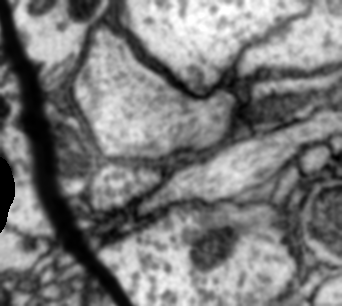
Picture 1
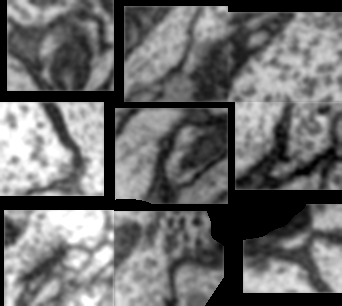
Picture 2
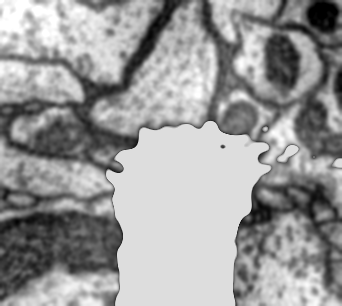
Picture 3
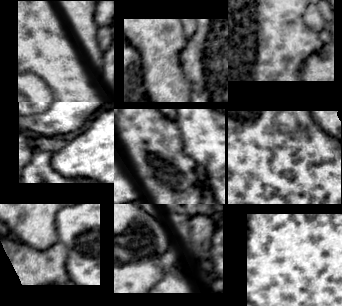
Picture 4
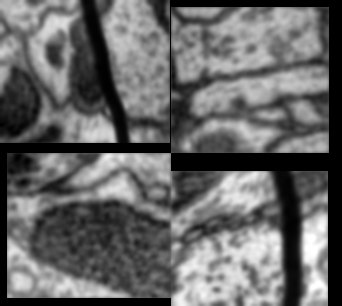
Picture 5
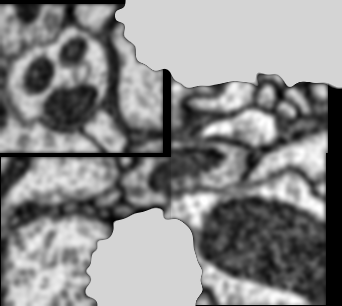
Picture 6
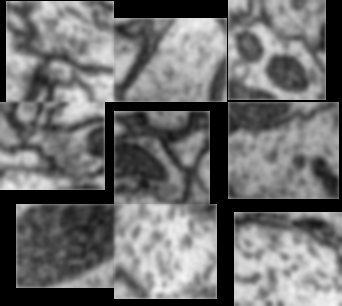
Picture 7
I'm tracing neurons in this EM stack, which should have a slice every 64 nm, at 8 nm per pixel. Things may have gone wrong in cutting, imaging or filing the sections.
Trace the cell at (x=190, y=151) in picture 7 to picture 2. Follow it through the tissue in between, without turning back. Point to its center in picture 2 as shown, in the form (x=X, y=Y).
(x=75, y=71)

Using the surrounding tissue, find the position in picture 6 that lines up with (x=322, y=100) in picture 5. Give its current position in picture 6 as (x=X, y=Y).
(x=320, y=93)

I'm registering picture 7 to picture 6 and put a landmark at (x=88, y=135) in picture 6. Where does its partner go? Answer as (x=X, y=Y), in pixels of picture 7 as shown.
(x=236, y=133)

